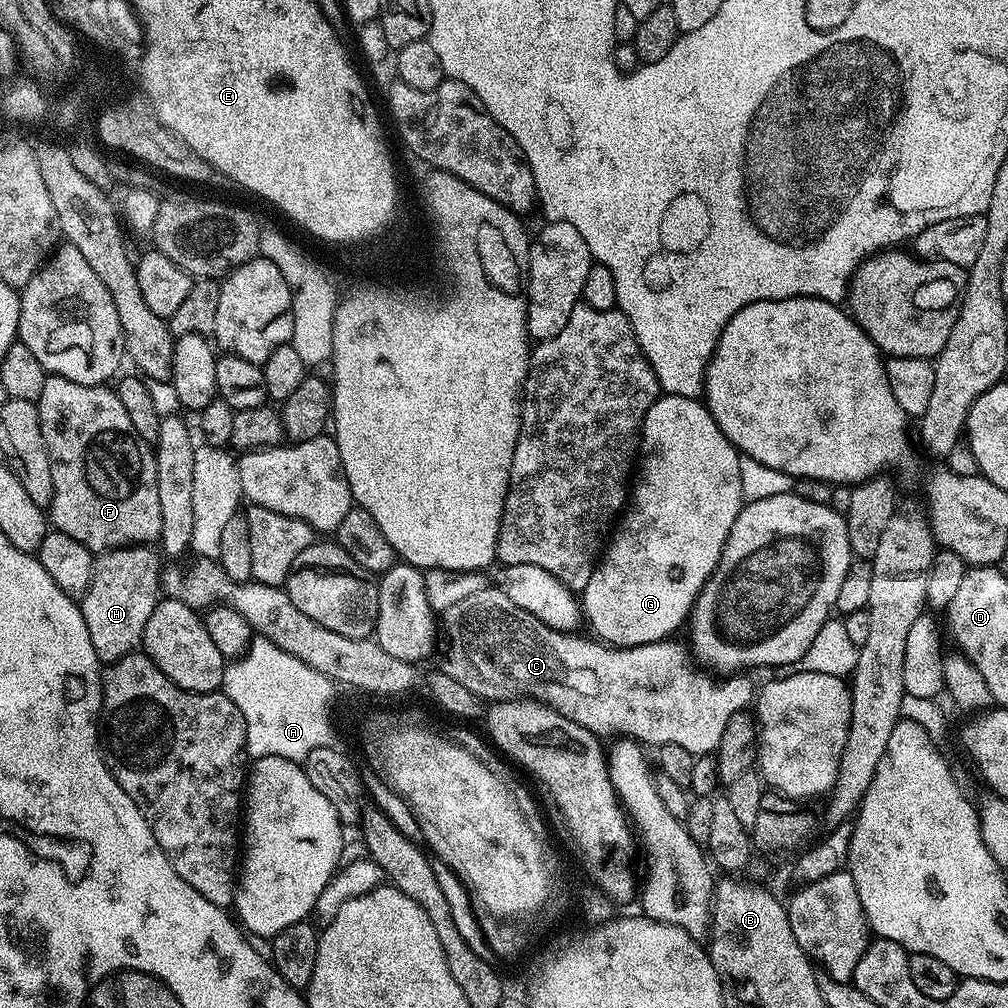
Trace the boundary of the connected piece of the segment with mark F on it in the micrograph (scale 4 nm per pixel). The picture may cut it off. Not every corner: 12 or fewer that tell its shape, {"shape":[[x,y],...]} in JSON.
{"shape":[[45,375],[50,524],[159,541],[153,445],[111,387]]}

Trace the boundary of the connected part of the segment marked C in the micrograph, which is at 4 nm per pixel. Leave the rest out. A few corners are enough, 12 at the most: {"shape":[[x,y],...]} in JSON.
{"shape":[[499,586],[450,606],[446,671],[601,738],[719,748],[754,700],[675,639],[559,632]]}

